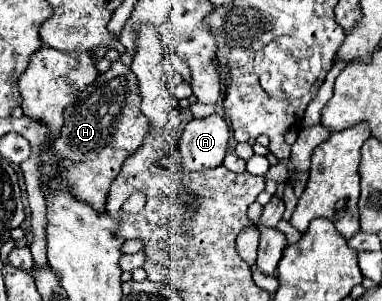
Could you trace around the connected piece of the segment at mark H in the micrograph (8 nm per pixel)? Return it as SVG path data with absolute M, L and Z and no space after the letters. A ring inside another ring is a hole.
M114 61L106 73L100 73L86 91L64 111L64 125L58 137L52 141L52 153L62 161L62 173L54 179L58 191L64 189L64 181L70 185L70 193L88 203L94 211L106 213L106 195L110 183L116 179L126 157L136 153L144 145L144 137L152 131L150 119L140 111L140 91L136 75L124 73L124 63Z

